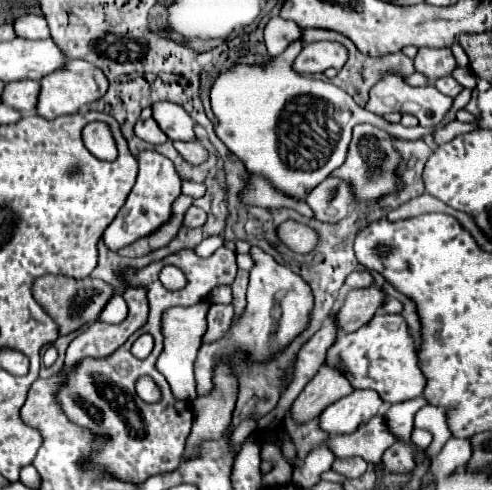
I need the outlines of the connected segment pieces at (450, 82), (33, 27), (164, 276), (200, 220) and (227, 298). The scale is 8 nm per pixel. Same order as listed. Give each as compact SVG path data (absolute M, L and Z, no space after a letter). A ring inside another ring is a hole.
M445 76L445 78L439 78L437 82L435 82L435 88L441 92L441 94L445 94L445 96L451 96L451 98L455 98L461 90L463 90L463 86L453 78L453 76Z
M21 16L15 22L15 32L17 36L29 38L29 40L39 40L39 38L47 38L49 36L49 26L47 20L43 16Z
M167 265L161 270L159 279L168 290L173 291L182 289L187 283L183 272L172 265Z
M191 206L191 208L187 210L187 214L185 214L185 222L183 222L183 226L197 228L197 226L203 226L203 224L205 224L205 220L207 220L207 214L205 214L201 208Z
M230 285L219 286L211 291L208 298L211 302L219 302L219 304L231 304L233 302L232 290Z

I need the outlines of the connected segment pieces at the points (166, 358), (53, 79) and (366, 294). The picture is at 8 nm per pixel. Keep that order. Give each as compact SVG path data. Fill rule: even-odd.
M199 302L195 306L175 306L165 310L161 316L161 326L163 326L163 352L157 360L157 370L167 378L173 394L179 400L195 400L195 376L193 376L193 362L197 358L197 348L201 346L203 334L207 330L207 310L211 302Z
M69 60L61 70L55 70L53 74L49 74L47 78L41 80L37 114L47 120L53 120L53 118L59 118L65 114L75 114L75 112L79 112L81 106L103 98L107 88L109 88L109 82L97 66L93 66L85 60Z
M369 286L361 290L351 290L337 314L339 328L343 332L355 332L365 326L383 306L385 292L379 286Z

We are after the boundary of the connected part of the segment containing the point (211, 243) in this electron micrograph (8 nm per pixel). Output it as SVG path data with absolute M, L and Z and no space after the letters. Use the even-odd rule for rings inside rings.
M209 236L209 238L205 238L199 246L195 246L195 252L199 254L199 256L211 256L217 248L221 248L223 246L223 238L221 236Z

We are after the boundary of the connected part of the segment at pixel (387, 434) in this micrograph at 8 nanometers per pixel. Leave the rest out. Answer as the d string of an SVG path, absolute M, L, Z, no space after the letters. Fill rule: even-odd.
M383 414L373 416L369 422L361 424L353 434L331 436L329 448L337 458L353 458L361 456L363 460L377 464L381 462L383 452L393 446L397 436L385 424Z

